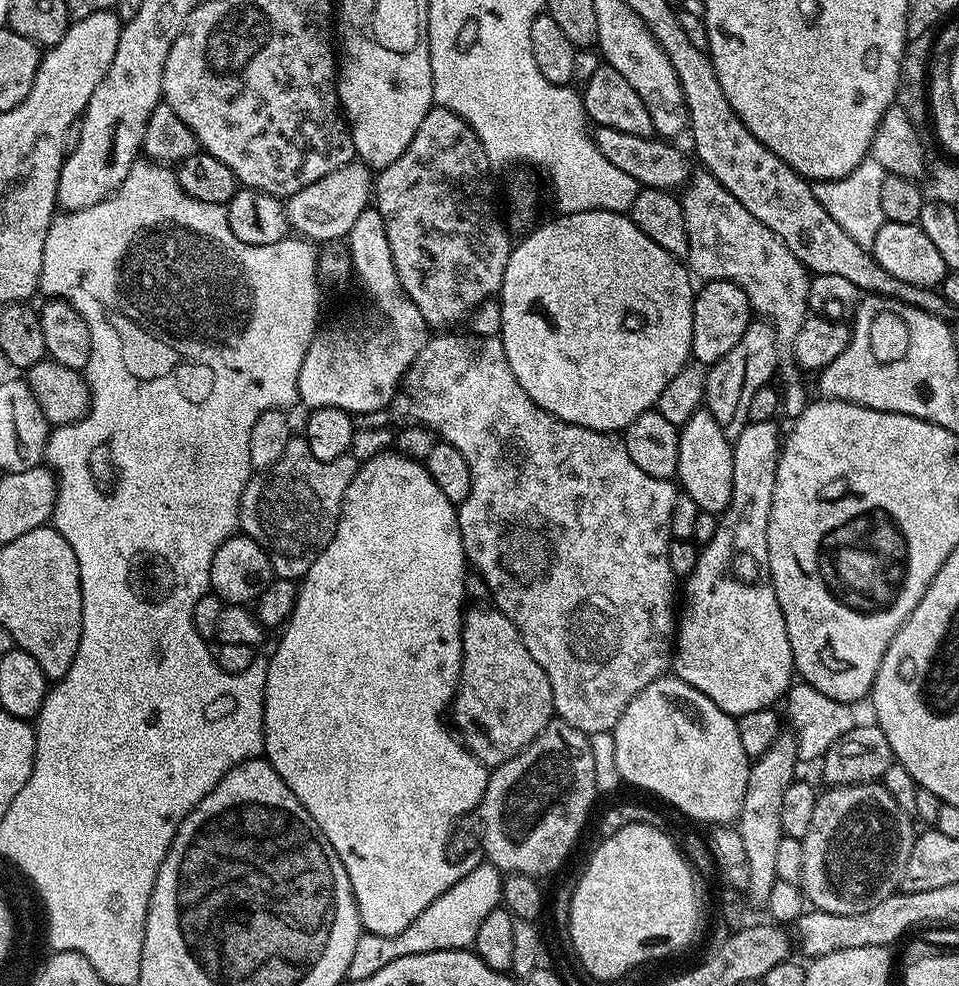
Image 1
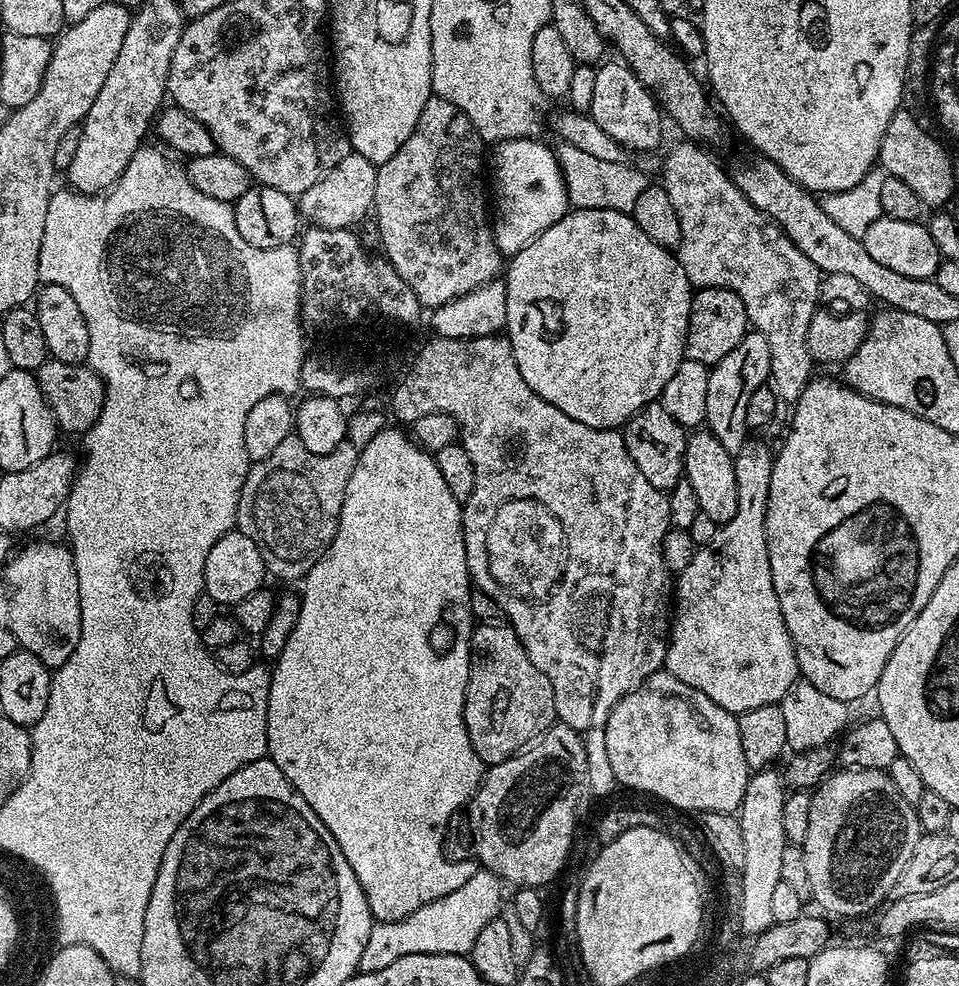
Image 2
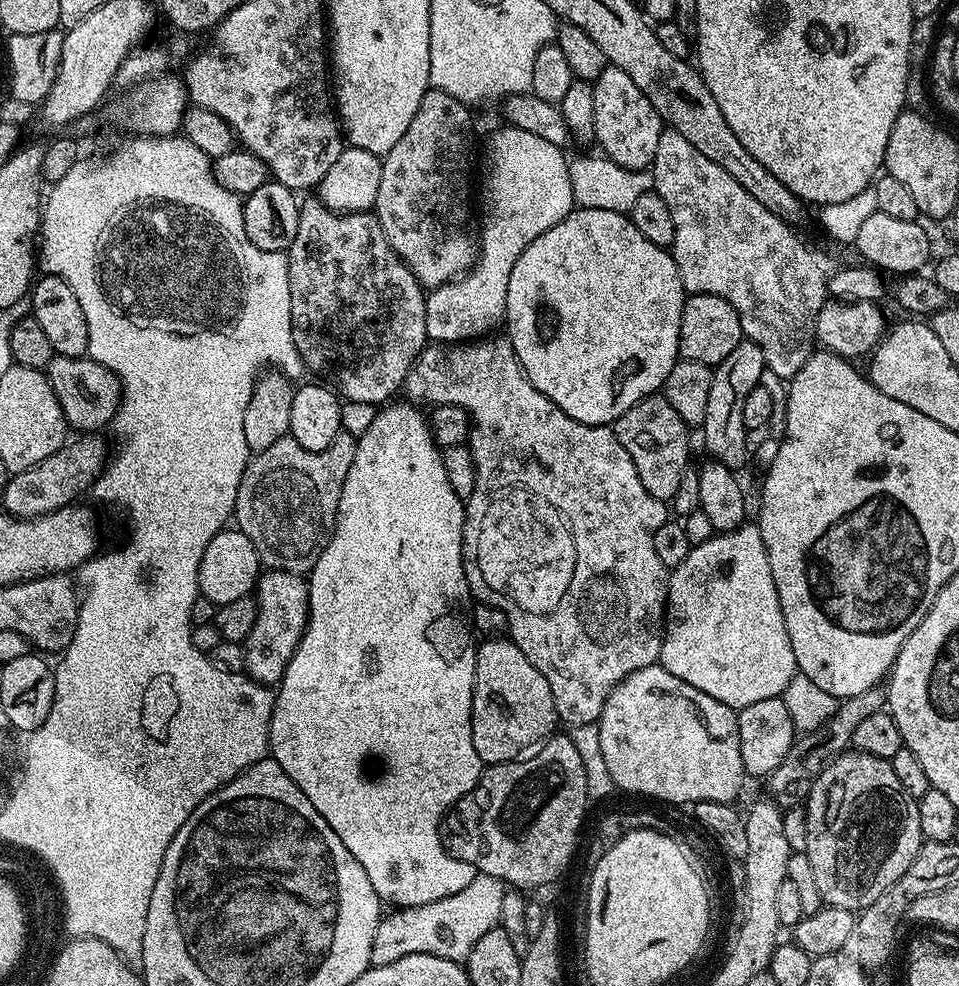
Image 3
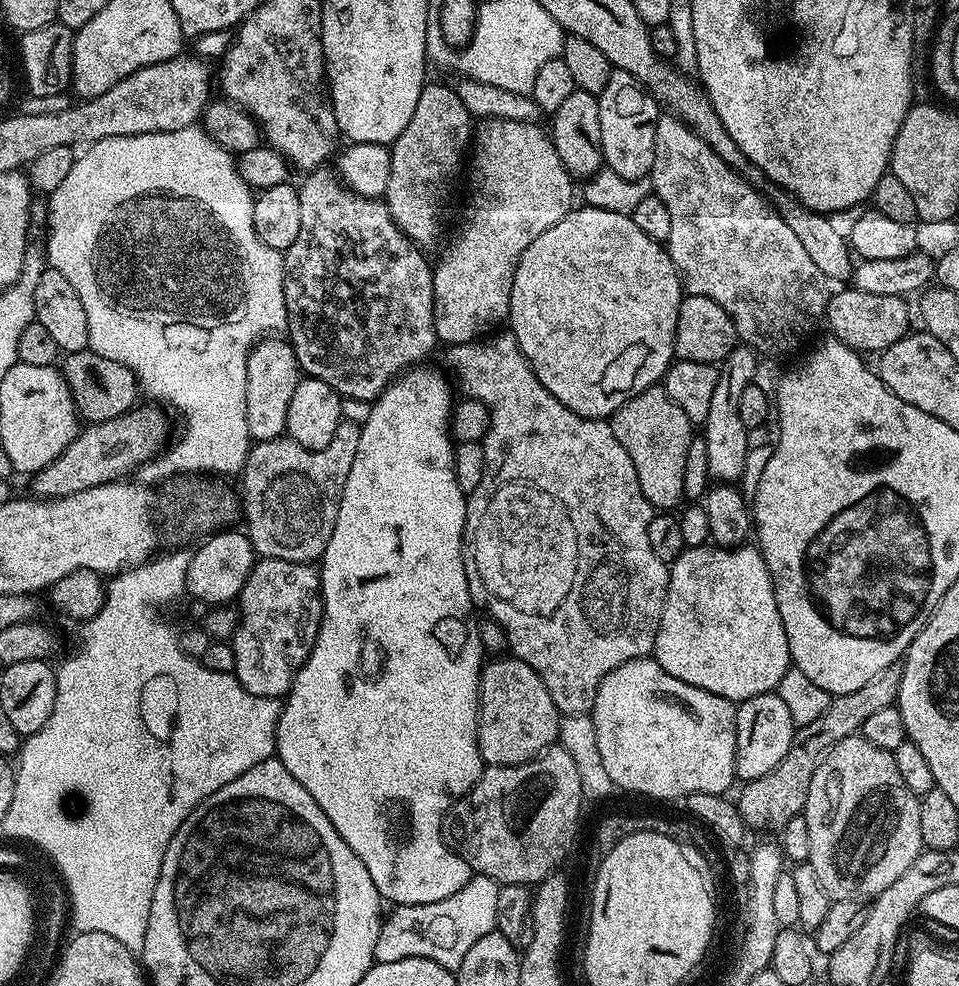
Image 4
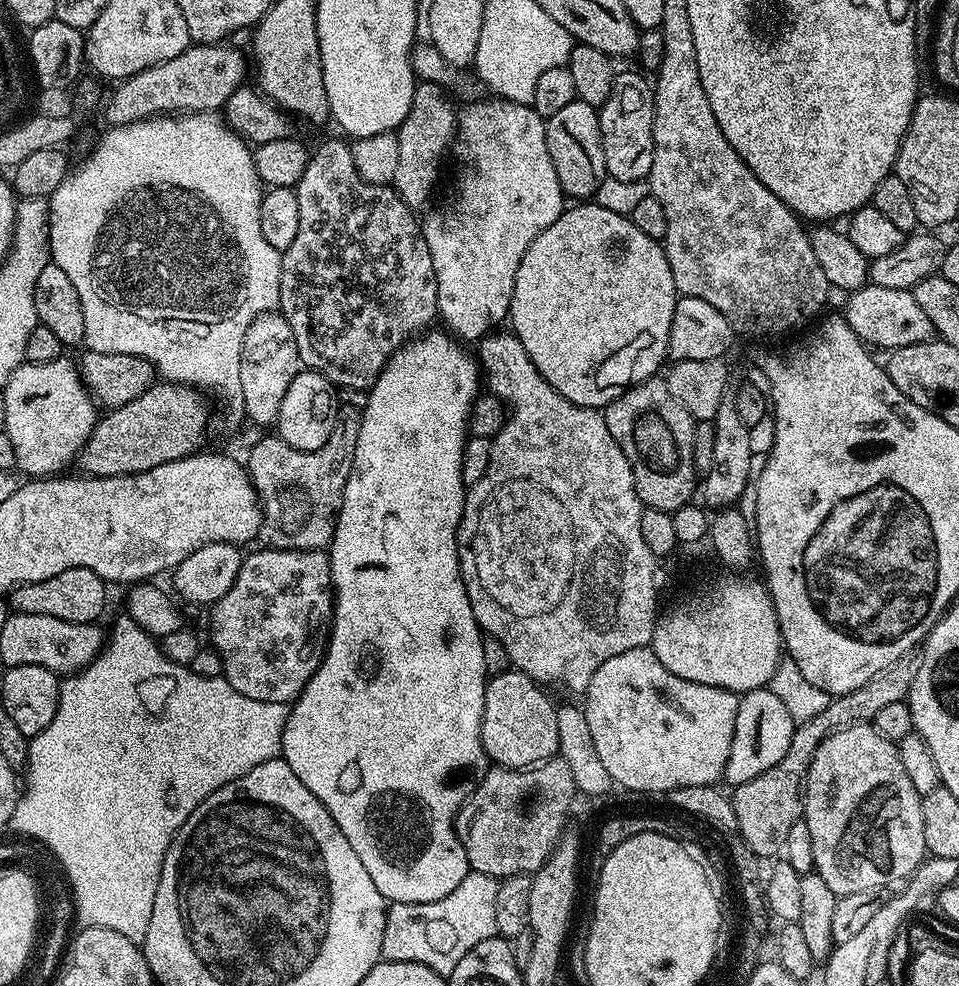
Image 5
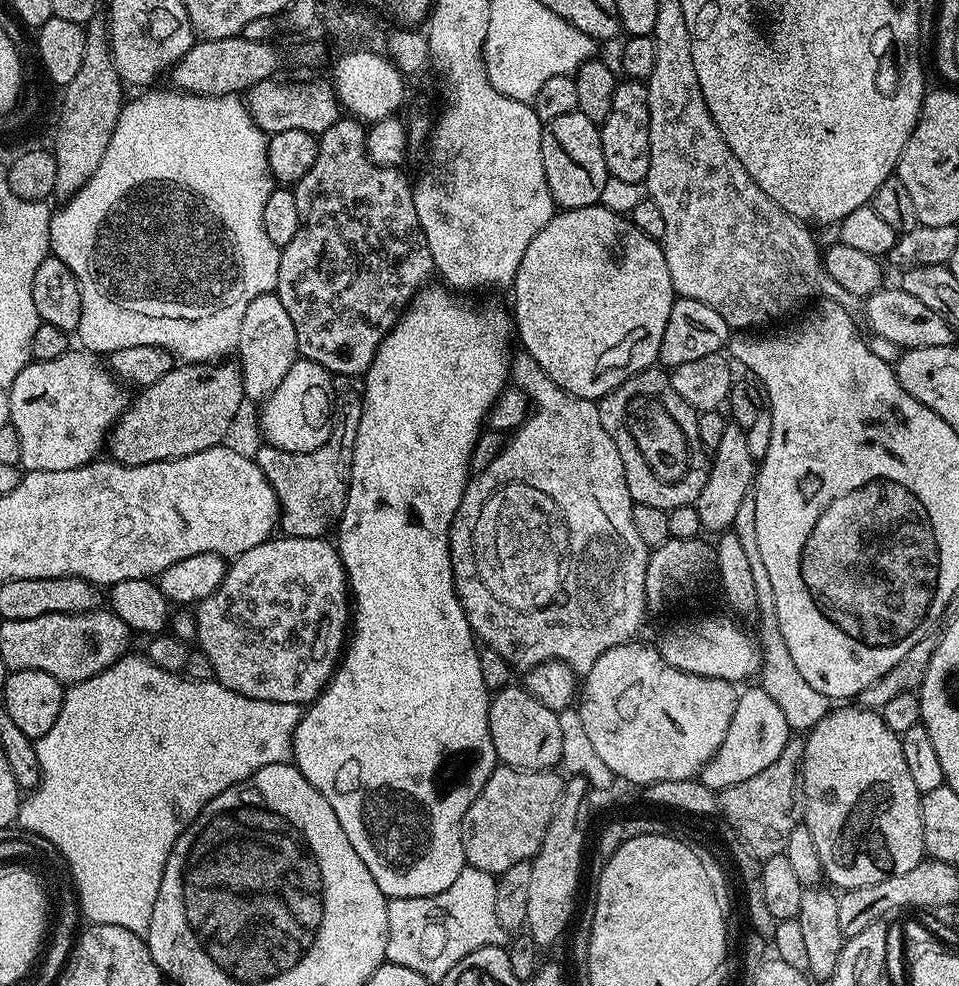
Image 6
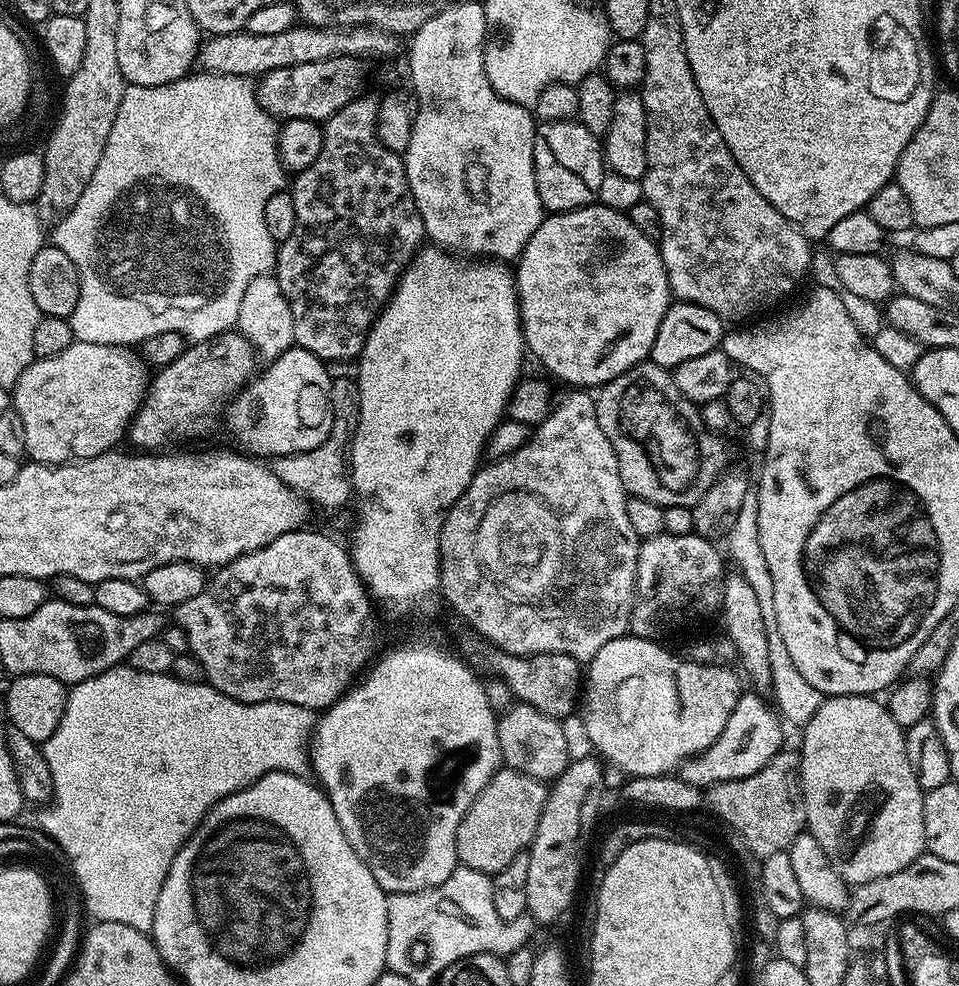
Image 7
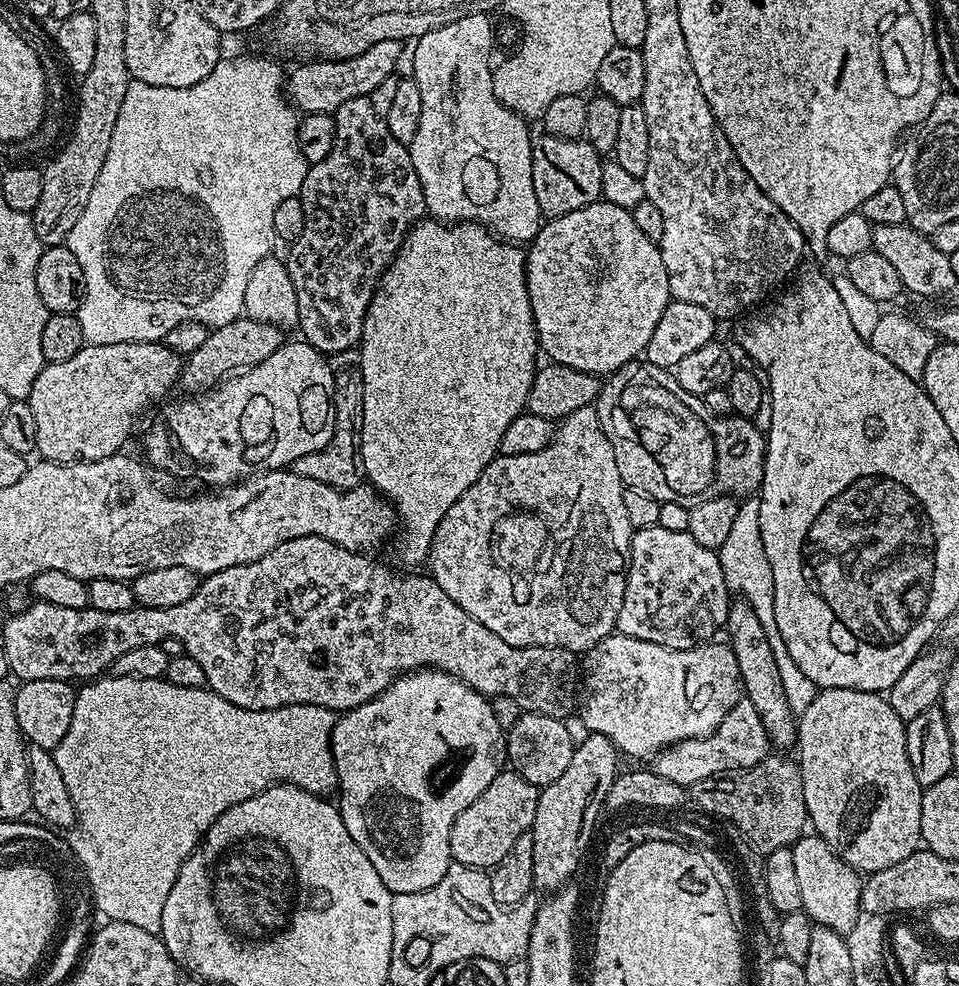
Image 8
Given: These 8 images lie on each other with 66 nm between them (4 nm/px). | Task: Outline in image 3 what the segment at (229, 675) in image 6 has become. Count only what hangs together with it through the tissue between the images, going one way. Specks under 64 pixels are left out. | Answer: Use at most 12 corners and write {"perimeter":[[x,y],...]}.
{"perimeter":[[265,571],[244,672],[279,685],[308,630],[308,582]]}

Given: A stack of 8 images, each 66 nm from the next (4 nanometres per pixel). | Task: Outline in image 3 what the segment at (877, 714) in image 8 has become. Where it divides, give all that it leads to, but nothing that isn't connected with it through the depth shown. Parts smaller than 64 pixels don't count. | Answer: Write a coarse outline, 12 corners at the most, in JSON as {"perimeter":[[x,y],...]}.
{"perimeter":[[845,750],[812,784],[807,854],[859,913],[924,840],[889,761]]}

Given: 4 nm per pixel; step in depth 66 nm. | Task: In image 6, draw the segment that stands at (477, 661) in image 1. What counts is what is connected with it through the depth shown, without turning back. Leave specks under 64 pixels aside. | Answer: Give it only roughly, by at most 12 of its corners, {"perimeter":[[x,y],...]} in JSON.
{"perimeter":[[523,686],[489,699],[501,765],[560,764],[558,713]]}

